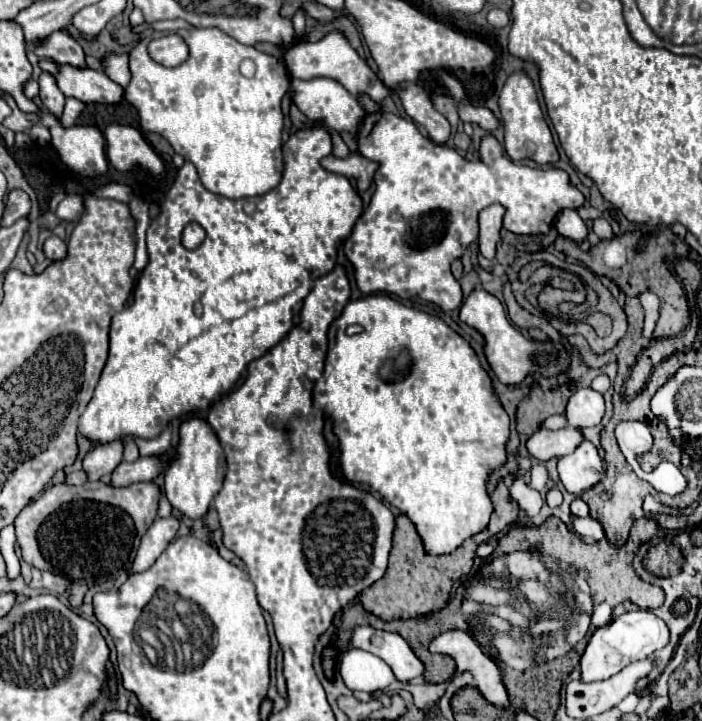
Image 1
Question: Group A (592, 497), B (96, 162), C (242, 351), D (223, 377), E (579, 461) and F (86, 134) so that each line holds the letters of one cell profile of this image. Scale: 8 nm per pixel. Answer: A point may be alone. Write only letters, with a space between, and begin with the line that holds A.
A
B F
C D
E

